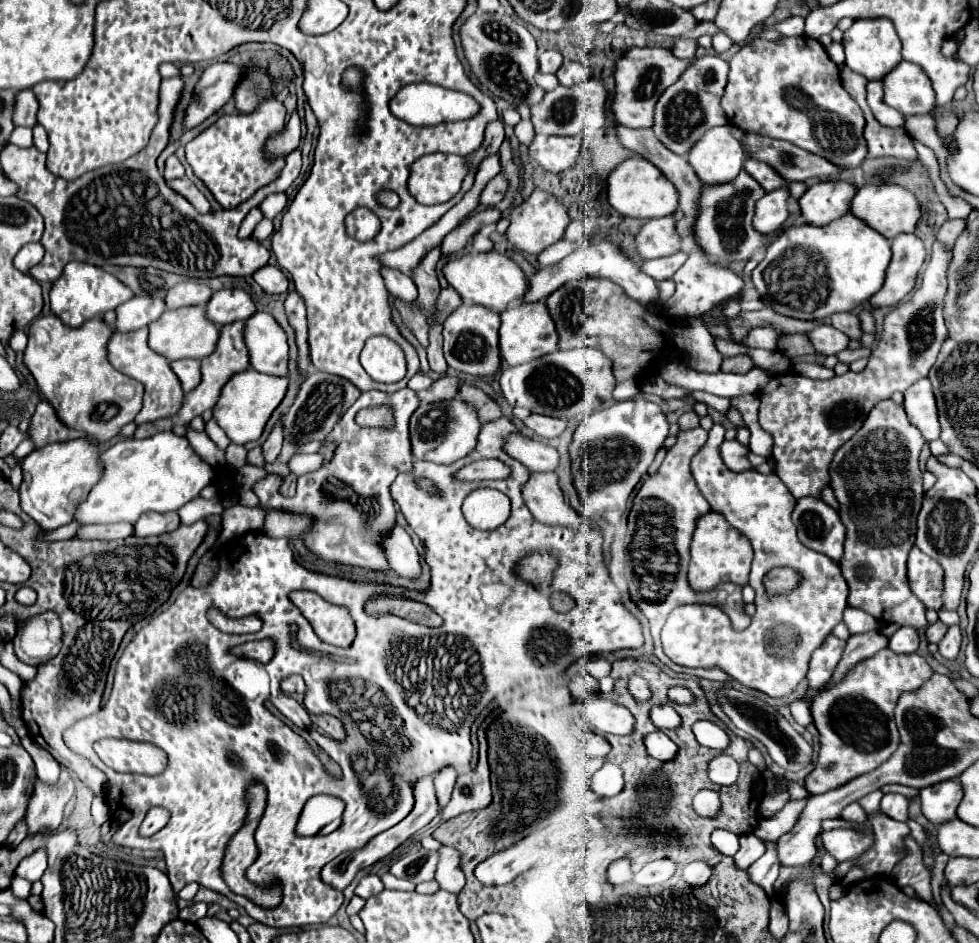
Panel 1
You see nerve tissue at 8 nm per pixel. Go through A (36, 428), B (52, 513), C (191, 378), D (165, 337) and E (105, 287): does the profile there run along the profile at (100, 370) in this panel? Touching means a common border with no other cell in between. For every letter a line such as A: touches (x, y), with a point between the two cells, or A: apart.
A: touches (60, 420)
B: touches (93, 441)
C: apart
D: apart
E: touches (72, 326)

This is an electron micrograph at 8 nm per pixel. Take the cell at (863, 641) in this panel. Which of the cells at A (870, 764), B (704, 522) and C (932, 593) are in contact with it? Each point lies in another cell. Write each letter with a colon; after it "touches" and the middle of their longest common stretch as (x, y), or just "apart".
A: touches (857, 663)
B: apart
C: apart

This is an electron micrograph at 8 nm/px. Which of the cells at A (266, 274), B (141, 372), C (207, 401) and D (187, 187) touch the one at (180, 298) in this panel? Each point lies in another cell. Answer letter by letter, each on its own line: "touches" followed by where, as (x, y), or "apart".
A: apart
B: apart
C: apart
D: apart

